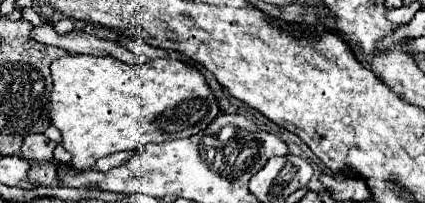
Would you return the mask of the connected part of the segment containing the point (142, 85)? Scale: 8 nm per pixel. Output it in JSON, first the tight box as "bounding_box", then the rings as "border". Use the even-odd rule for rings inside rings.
{"bounding_box":[51,55,219,169],"border":[[[65,55],[51,63],[51,125],[61,131],[61,145],[73,155],[71,165],[75,169],[89,169],[99,157],[141,149],[147,143],[163,143],[171,139],[191,137],[205,131],[207,125],[217,117],[219,105],[205,83],[205,77],[185,61],[179,59],[155,59],[137,65],[127,65],[111,55]]]}

